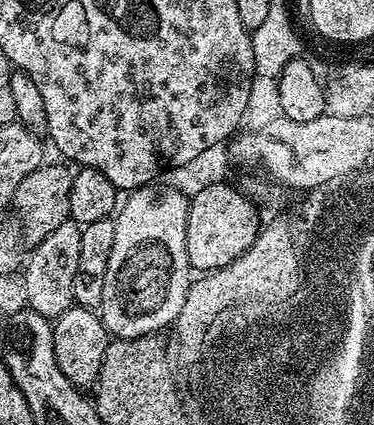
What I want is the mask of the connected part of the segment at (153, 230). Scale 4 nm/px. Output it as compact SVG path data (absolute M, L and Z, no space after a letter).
M156 188L131 191L114 218L114 252L110 252L110 264L106 264L106 285L98 311L112 338L141 338L160 332L163 326L171 327L184 309L188 288L194 281L194 271L186 252L189 195L180 190L152 189Z

